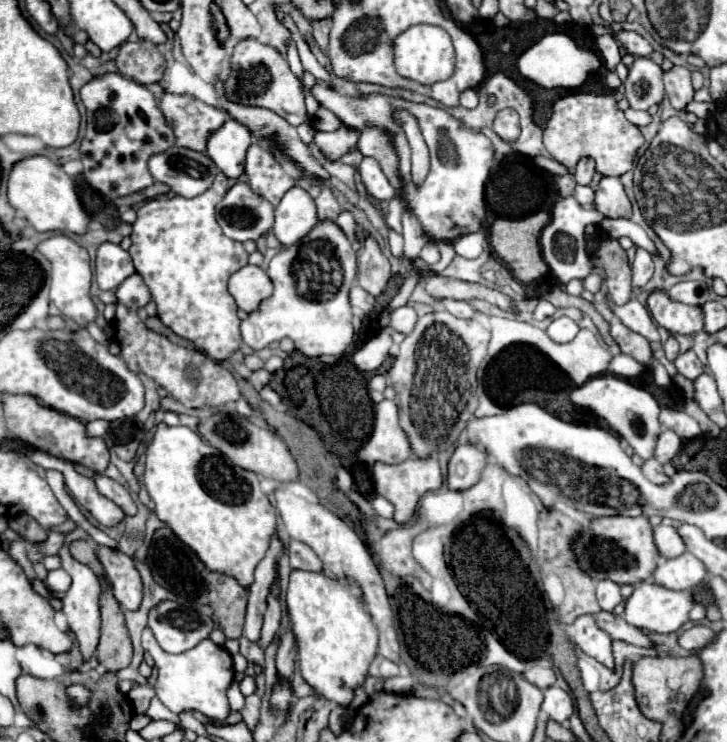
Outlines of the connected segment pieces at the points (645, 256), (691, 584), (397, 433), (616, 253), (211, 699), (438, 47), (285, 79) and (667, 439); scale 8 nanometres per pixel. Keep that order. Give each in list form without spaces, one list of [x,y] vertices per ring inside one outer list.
[[[637,248],[637,254],[635,254],[635,260],[631,264],[633,268],[633,286],[641,288],[649,282],[649,278],[653,276],[653,260],[651,260],[651,254],[643,248]]]
[[[683,552],[677,558],[661,560],[653,572],[653,580],[671,590],[693,590],[703,582],[707,568],[691,552]]]
[[[383,400],[375,410],[375,426],[369,442],[361,448],[359,458],[373,466],[375,462],[399,464],[411,456],[409,440],[399,426],[397,404],[393,400]]]
[[[605,238],[595,252],[595,266],[605,268],[605,286],[617,306],[629,302],[631,294],[631,268],[625,256],[625,250],[615,238]]]
[[[143,630],[143,650],[147,650],[157,668],[157,680],[155,680],[155,694],[157,698],[175,714],[181,712],[201,712],[211,722],[223,722],[229,716],[229,702],[227,702],[227,690],[233,682],[235,670],[231,654],[217,646],[211,640],[199,642],[195,648],[183,652],[183,654],[169,654],[165,652],[157,640],[153,638],[151,630]]]
[[[411,26],[395,40],[395,66],[401,76],[421,84],[435,84],[439,80],[447,80],[455,70],[455,54],[449,34],[439,26]]]
[[[245,38],[245,40],[237,42],[235,52],[233,52],[233,58],[231,58],[231,76],[229,76],[229,80],[225,82],[225,94],[227,94],[229,100],[239,102],[239,104],[245,104],[245,106],[263,106],[263,108],[269,108],[269,110],[273,110],[275,114],[283,116],[291,126],[299,126],[299,124],[303,124],[303,122],[309,120],[307,110],[305,110],[305,96],[303,96],[301,78],[297,78],[297,76],[289,70],[289,64],[287,64],[287,60],[281,56],[279,50],[275,50],[275,48],[267,46],[267,44],[257,42],[255,38]]]
[[[665,430],[659,440],[657,440],[657,448],[655,448],[655,458],[661,462],[661,464],[667,464],[671,462],[671,458],[679,452],[681,448],[681,438],[673,432],[673,430]]]

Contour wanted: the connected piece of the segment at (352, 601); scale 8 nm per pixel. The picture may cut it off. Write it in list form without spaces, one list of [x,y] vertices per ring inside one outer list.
[[[291,570],[289,584],[287,584],[287,620],[289,628],[295,634],[297,640],[297,654],[299,654],[299,666],[301,674],[307,680],[309,686],[327,700],[347,706],[353,698],[353,688],[363,686],[367,668],[371,660],[377,654],[377,626],[367,612],[365,600],[361,598],[361,588],[351,578],[329,578],[321,572],[305,572],[305,570]]]

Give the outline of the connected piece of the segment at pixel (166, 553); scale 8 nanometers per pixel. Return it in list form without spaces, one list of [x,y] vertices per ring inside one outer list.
[[[165,526],[165,528],[155,532],[151,548],[149,548],[147,564],[149,564],[151,572],[153,572],[155,582],[159,582],[163,588],[171,590],[179,598],[211,606],[211,610],[215,612],[215,620],[219,620],[219,628],[223,630],[223,634],[227,638],[235,638],[237,640],[241,636],[243,624],[245,624],[245,606],[247,606],[249,590],[245,586],[241,586],[235,578],[229,578],[227,574],[211,572],[197,558],[197,554],[173,534],[171,528]]]

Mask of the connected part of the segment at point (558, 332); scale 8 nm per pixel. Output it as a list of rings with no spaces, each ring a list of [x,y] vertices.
[[[561,316],[561,318],[553,320],[549,324],[549,328],[547,328],[549,338],[553,342],[559,342],[559,344],[565,344],[565,342],[573,340],[577,336],[577,332],[579,332],[579,326],[571,318],[567,318],[567,316]]]

